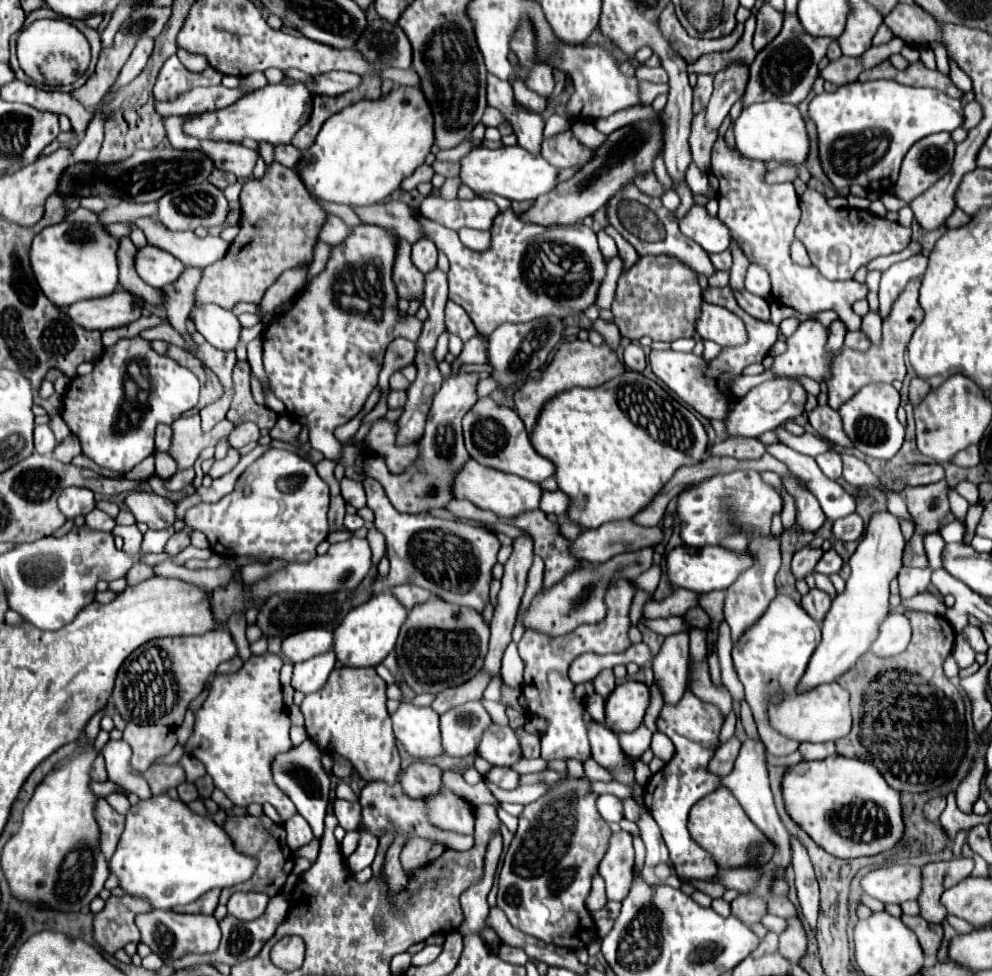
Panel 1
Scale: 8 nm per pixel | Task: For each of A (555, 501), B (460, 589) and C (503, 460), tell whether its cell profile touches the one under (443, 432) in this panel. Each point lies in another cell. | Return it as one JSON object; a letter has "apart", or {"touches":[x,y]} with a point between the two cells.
{"A":"apart","B":{"touches":[390,500]},"C":{"touches":[462,430]}}

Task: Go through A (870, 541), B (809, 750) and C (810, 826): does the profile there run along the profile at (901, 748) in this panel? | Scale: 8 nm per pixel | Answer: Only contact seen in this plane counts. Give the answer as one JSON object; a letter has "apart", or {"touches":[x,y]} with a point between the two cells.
{"A":{"touches":[853,665]},"B":{"touches":[835,747]},"C":{"touches":[874,767]}}

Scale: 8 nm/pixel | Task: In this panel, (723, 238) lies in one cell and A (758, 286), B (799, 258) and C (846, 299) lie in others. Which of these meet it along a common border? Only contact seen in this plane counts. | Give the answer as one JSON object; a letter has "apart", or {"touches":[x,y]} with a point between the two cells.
{"A":"apart","B":"apart","C":{"touches":[725,226]}}

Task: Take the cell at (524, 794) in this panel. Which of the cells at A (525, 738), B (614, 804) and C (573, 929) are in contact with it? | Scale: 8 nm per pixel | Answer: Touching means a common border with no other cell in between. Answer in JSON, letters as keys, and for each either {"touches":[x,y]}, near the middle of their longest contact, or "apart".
{"A":"apart","B":"apart","C":{"touches":[539,797]}}

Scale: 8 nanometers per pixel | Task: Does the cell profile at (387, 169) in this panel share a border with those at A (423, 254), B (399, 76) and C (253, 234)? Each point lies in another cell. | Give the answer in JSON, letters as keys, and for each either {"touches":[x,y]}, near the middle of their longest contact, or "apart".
{"A":"apart","B":{"touches":[407,85]},"C":{"touches":[304,184]}}

